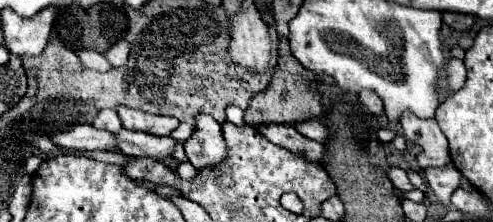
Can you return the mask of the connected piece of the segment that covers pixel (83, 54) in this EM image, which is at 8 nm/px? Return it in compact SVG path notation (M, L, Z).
M77 50L77 56L79 56L79 60L85 68L91 68L91 70L97 70L97 72L111 70L111 64L107 62L107 58L97 50Z

